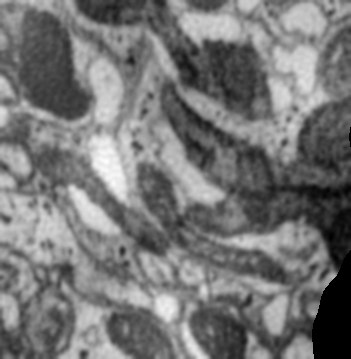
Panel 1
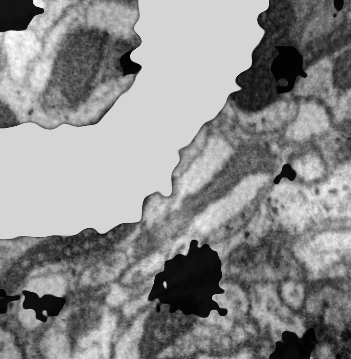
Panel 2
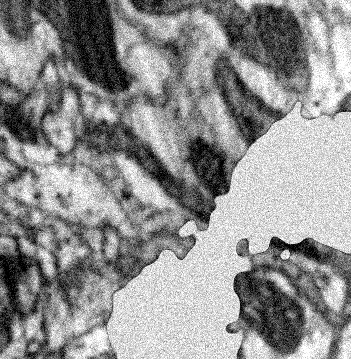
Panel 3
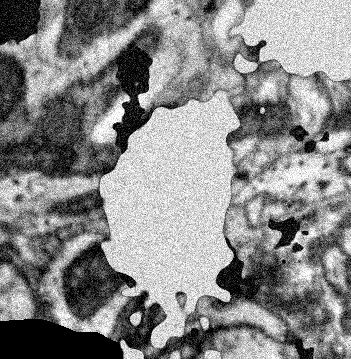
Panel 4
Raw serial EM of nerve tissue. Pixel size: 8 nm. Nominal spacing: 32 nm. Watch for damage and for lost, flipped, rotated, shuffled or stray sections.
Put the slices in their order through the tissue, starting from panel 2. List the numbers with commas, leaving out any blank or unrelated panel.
2, 1, 3, 4

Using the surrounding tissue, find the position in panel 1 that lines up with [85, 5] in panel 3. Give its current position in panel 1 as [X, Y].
[39, 43]

